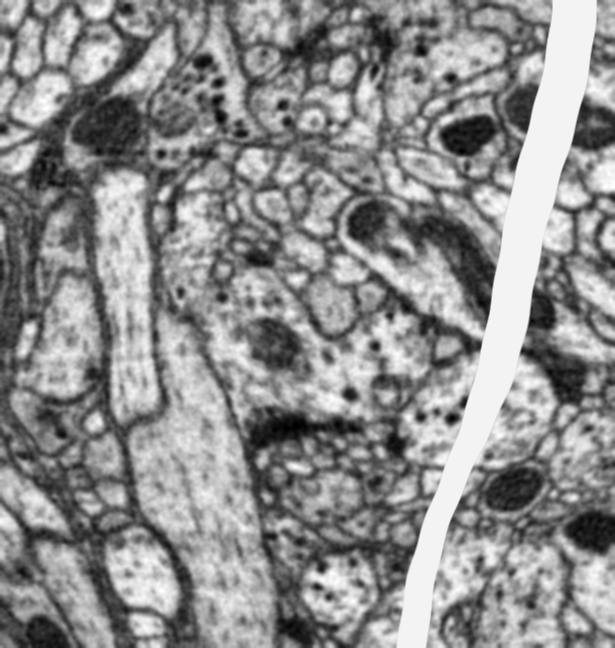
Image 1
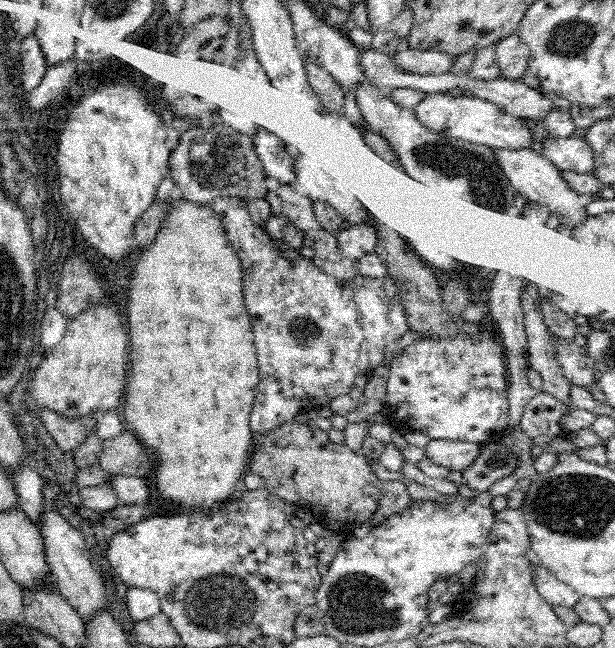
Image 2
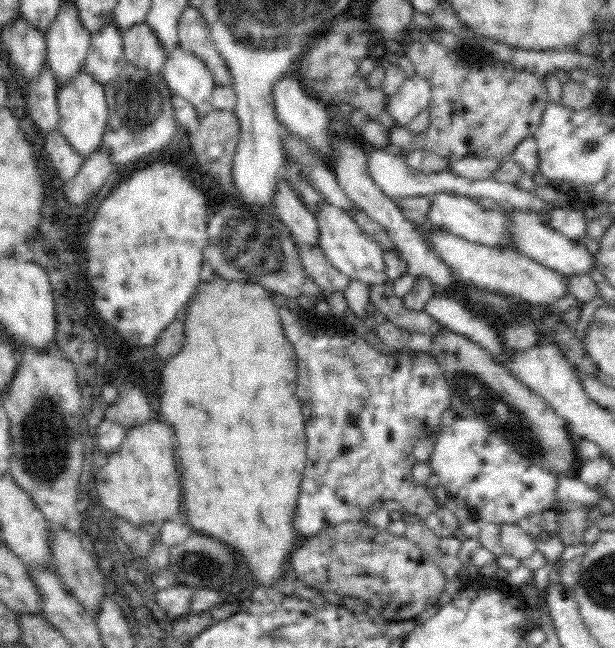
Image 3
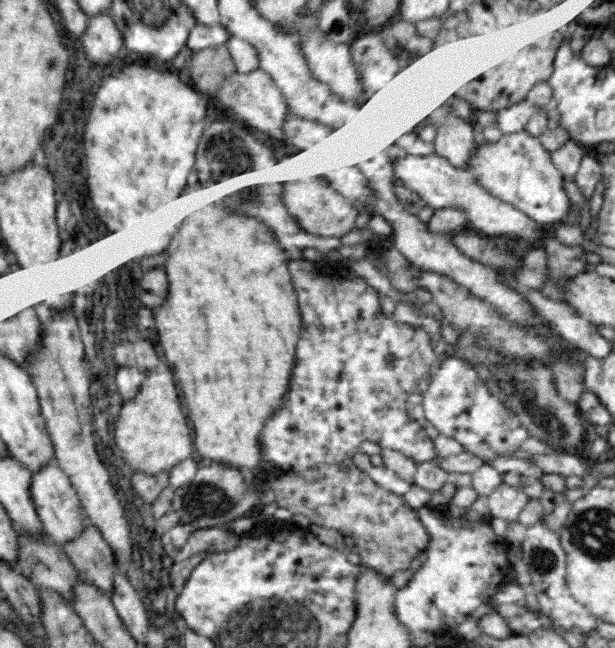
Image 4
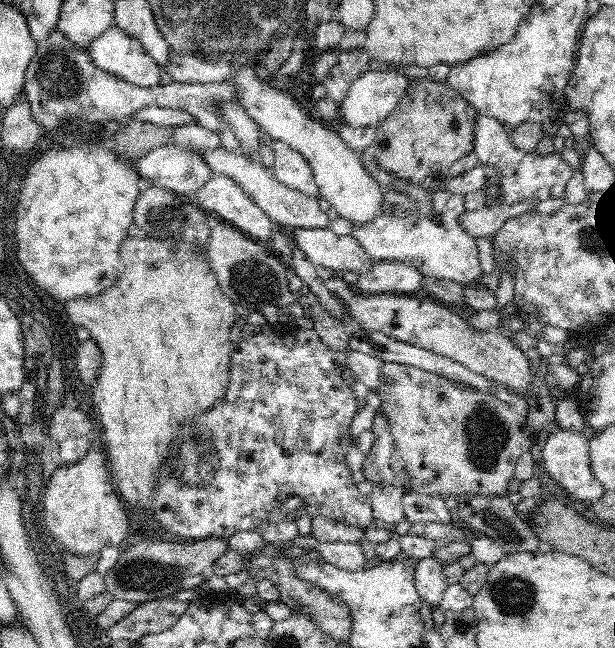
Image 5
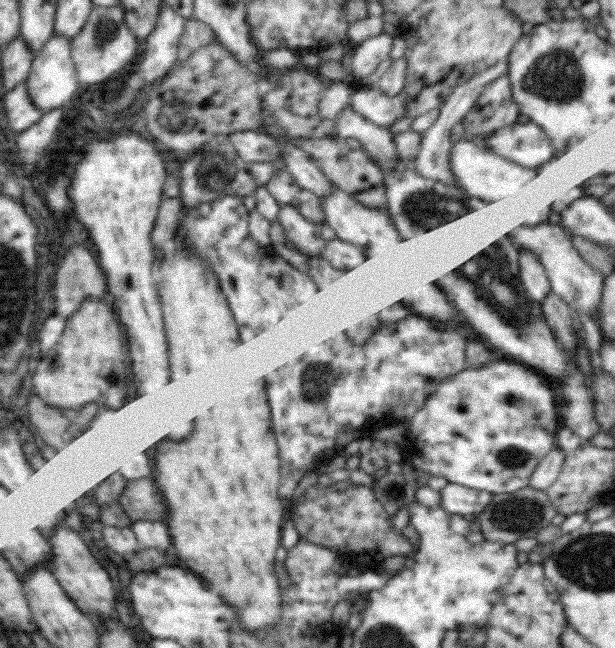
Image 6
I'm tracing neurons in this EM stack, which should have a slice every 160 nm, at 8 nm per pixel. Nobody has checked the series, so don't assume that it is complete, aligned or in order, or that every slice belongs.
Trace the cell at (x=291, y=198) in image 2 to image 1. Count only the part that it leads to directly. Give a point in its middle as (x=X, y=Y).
(x=307, y=251)

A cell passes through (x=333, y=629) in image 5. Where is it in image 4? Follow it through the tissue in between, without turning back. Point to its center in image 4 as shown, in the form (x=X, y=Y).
(x=340, y=497)

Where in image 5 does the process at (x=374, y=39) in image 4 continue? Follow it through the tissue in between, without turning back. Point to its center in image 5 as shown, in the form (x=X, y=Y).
(x=289, y=169)

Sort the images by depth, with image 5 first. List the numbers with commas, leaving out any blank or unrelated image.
5, 4, 3, 2, 6, 1

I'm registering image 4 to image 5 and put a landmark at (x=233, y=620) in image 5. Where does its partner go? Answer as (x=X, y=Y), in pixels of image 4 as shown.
(x=301, y=559)

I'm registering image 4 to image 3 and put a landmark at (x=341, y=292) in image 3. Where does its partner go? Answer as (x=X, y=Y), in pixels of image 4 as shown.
(x=346, y=234)

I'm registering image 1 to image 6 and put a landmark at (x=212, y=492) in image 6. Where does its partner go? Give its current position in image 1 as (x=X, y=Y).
(x=176, y=454)

